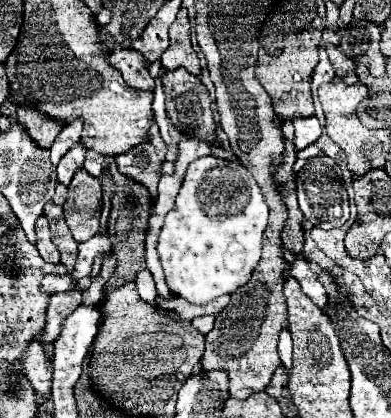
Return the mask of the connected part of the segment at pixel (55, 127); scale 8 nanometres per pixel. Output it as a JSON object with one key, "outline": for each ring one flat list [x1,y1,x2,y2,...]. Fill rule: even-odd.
{"outline":[[17,106,17,118,25,122,29,136,43,148,49,148,55,136,61,132,65,124,57,122,55,118,45,118,45,114,37,114,37,110,29,110,25,106]]}

